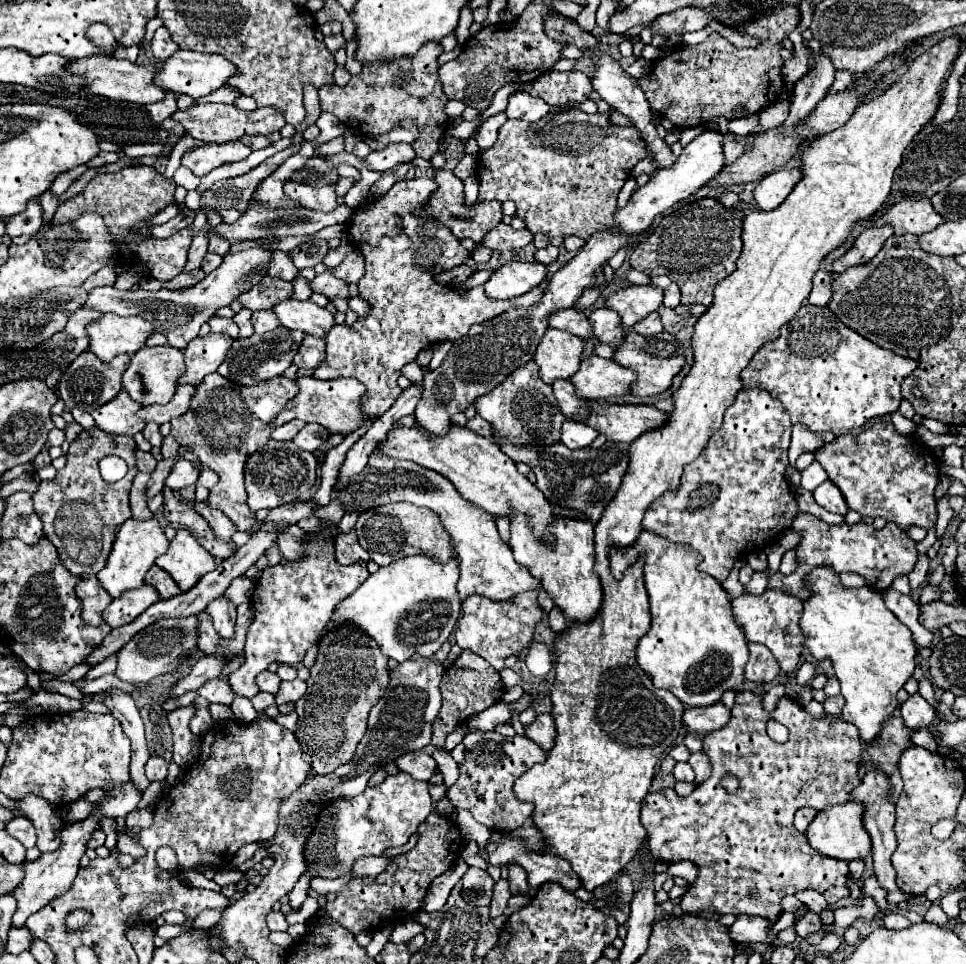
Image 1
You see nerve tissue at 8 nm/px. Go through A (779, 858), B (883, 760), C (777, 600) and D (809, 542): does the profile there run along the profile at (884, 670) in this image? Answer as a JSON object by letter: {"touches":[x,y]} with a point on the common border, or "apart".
{"A":{"touches":[855,726]},"B":{"touches":[879,731]},"C":{"touches":[801,627]},"D":{"touches":[810,572]}}

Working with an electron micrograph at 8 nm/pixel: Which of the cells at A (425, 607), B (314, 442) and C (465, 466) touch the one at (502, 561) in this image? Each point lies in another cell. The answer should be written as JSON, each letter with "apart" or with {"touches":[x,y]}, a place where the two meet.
{"A":{"touches":[458,580]},"B":"apart","C":{"touches":[443,476]}}

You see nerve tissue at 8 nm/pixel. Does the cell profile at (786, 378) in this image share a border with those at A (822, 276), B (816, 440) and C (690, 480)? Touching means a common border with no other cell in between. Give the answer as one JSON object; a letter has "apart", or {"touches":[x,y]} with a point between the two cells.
{"A":{"touches":[815,305]},"B":{"touches":[815,431]},"C":{"touches":[774,399]}}

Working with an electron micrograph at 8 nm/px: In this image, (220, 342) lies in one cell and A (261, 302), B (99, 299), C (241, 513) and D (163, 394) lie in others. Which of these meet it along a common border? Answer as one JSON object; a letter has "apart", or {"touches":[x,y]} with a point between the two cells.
{"A":"apart","B":{"touches":[189,343]},"C":{"touches":[206,376]},"D":{"touches":[185,367]}}

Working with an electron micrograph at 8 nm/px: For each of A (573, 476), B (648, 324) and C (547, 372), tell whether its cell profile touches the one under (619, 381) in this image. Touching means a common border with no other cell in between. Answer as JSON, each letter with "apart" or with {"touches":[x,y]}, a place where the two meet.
{"A":"apart","B":"apart","C":{"touches":[578,370]}}

